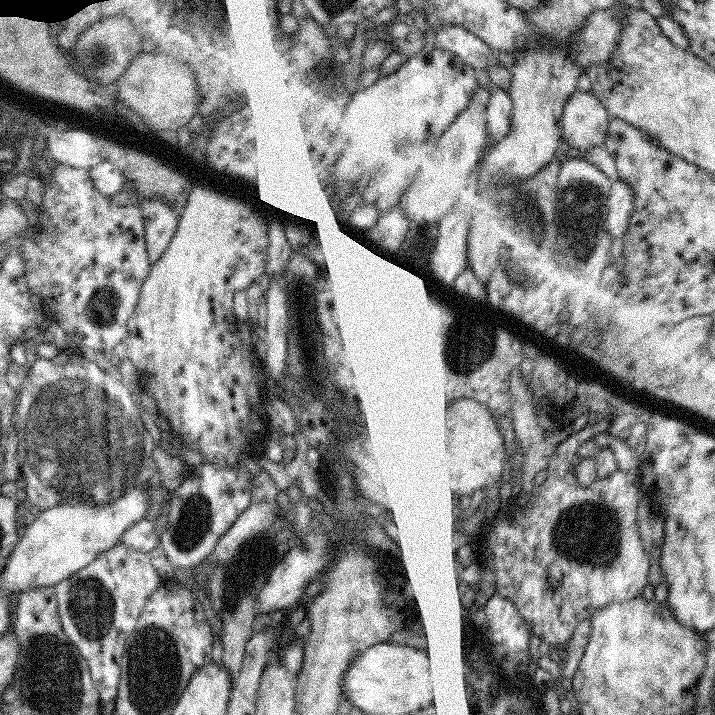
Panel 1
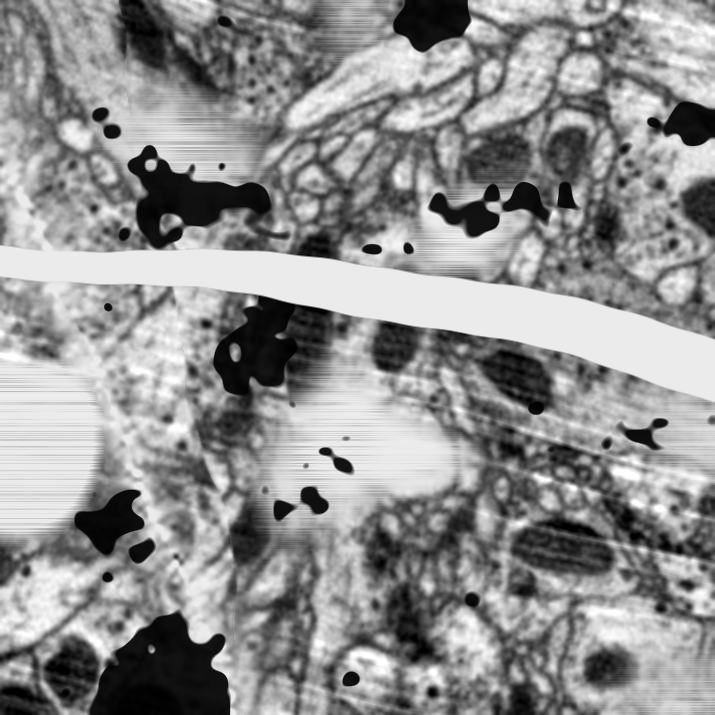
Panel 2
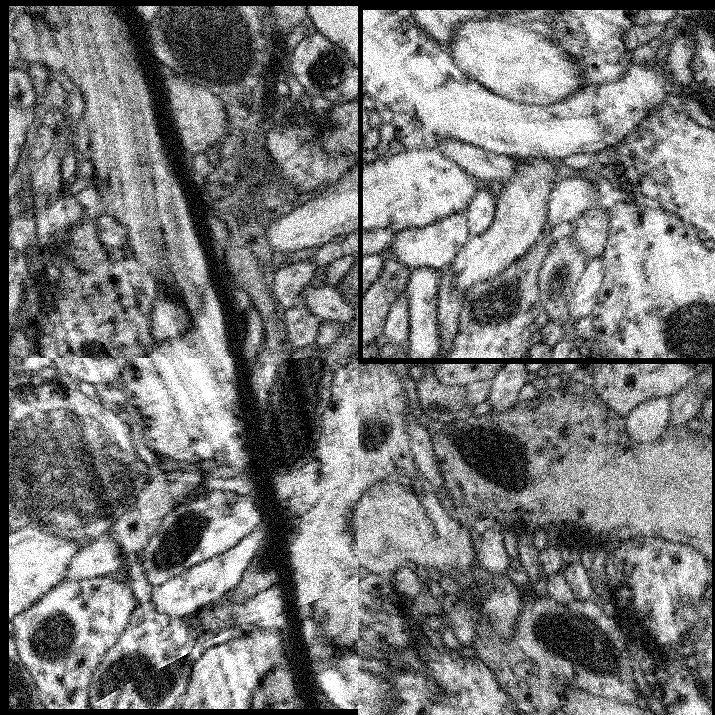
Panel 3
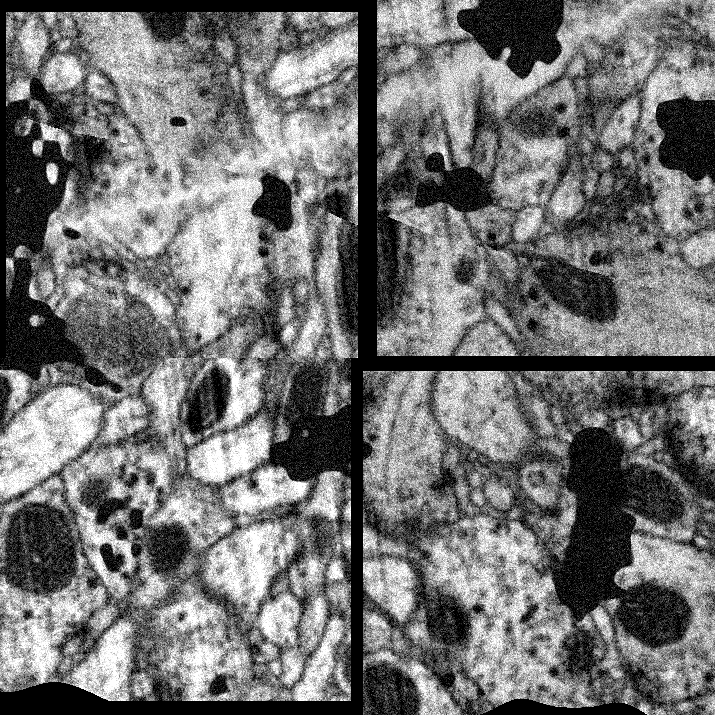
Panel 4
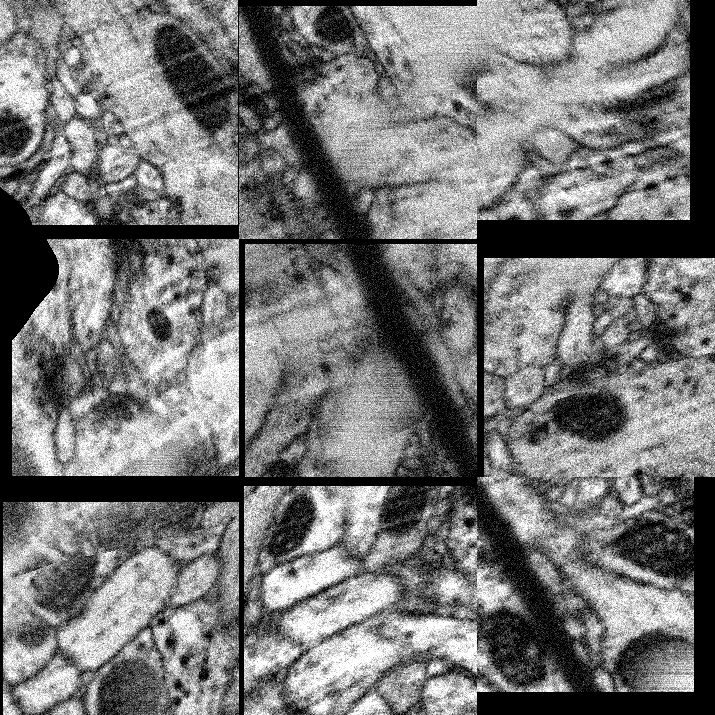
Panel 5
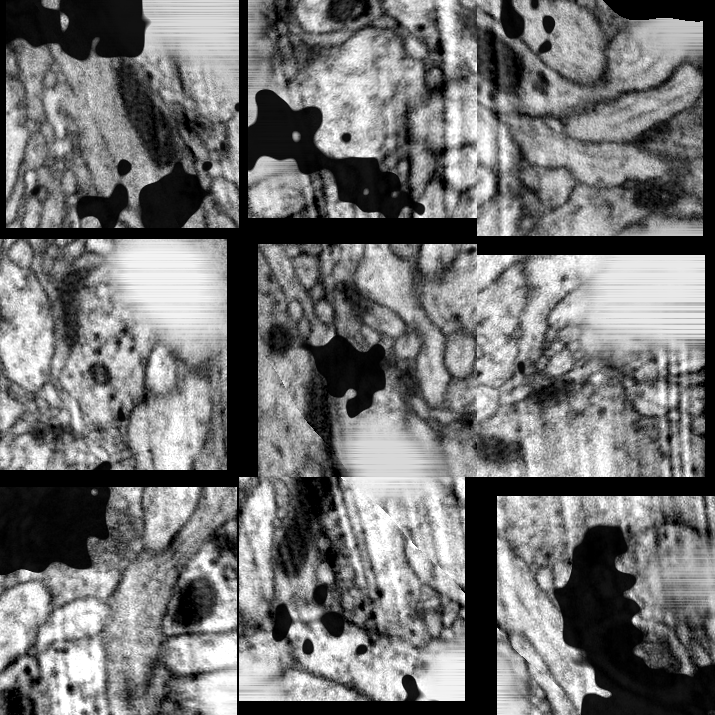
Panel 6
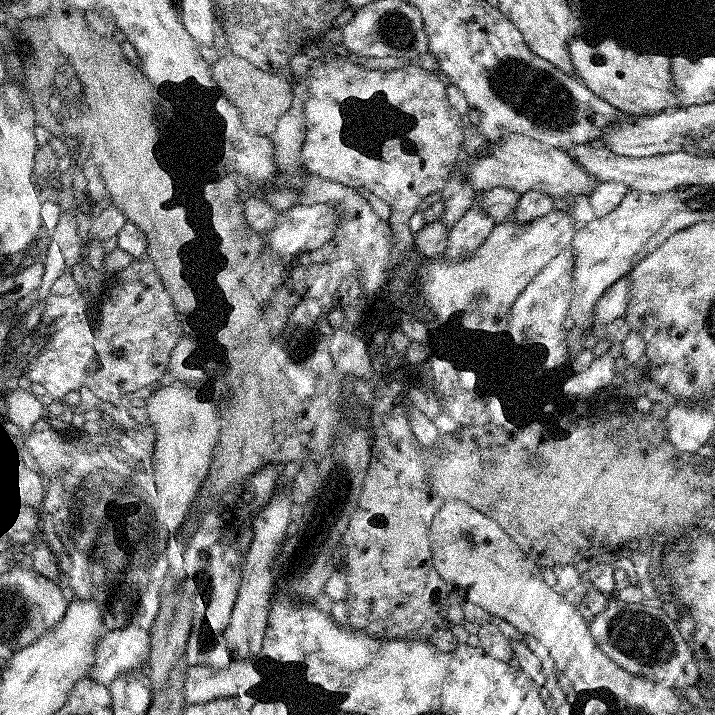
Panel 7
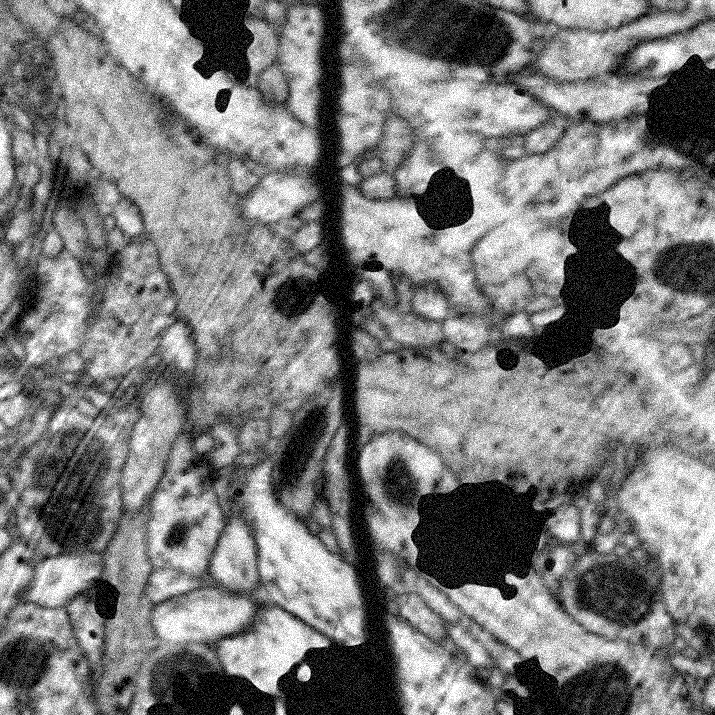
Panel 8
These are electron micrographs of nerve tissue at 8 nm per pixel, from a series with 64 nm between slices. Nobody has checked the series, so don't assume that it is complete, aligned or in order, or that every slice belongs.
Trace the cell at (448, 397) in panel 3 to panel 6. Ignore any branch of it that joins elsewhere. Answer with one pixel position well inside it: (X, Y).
(466, 396)

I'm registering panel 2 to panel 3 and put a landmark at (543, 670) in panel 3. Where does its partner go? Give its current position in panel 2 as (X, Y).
(535, 585)

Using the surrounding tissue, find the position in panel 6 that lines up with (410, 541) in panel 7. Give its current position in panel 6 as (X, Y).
(386, 534)

